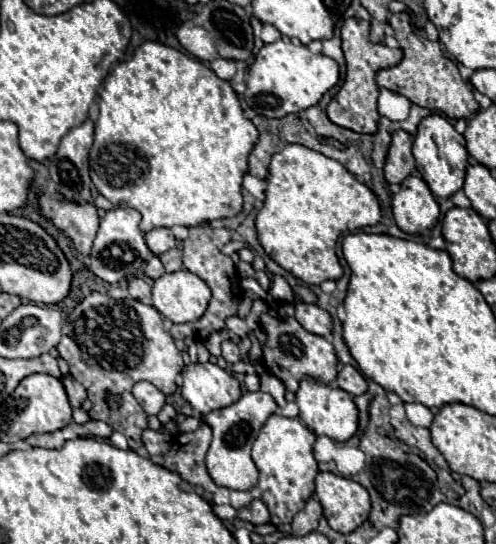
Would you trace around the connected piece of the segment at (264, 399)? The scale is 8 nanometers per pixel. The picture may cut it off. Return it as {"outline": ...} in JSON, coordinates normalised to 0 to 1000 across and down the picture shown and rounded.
{"outline":[[[494,717],[490,732],[482,739],[405,765],[405,772],[429,790],[429,809],[425,809],[413,853],[417,853],[425,879],[442,893],[454,893],[466,901],[506,901],[506,893],[514,893],[518,857],[506,842],[506,820],[510,820],[522,790],[534,783],[538,768],[546,761],[554,761],[554,754],[558,754],[558,743],[542,724]]]}

